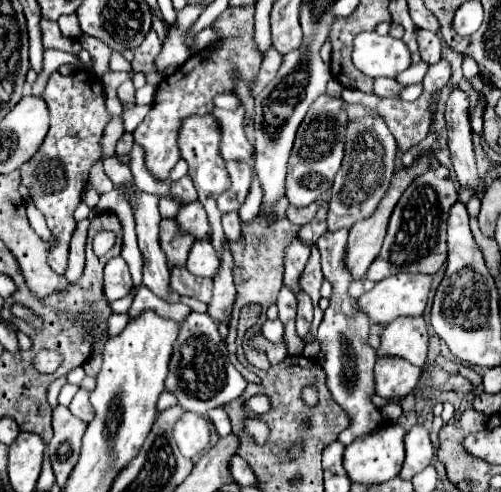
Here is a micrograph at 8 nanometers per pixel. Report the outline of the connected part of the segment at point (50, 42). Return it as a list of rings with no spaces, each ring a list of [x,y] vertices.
[[[43,19],[41,21],[41,31],[43,31],[43,47],[51,47],[51,49],[61,49],[61,51],[69,51],[69,53],[79,53],[81,45],[73,39],[65,39],[57,27],[55,21]]]

